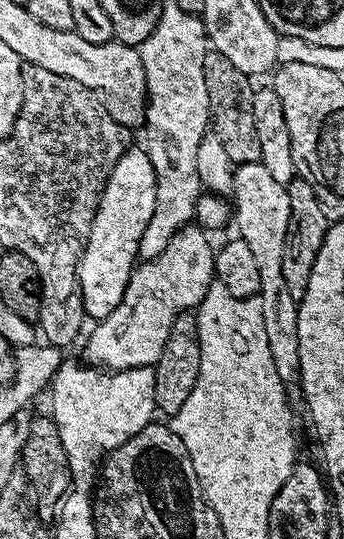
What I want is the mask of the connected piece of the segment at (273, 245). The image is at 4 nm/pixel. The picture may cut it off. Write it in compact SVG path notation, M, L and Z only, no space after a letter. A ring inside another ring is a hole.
M260 161L239 163L233 168L233 189L231 211L237 217L239 237L247 241L254 255L255 266L259 270L260 289L257 300L263 315L263 325L267 331L267 345L271 349L271 361L275 361L275 373L284 381L286 388L293 389L301 382L299 369L299 329L298 300L287 293L284 284L282 261L283 245L287 237L287 221L291 213L291 203L287 201L286 184L275 181L271 173Z

